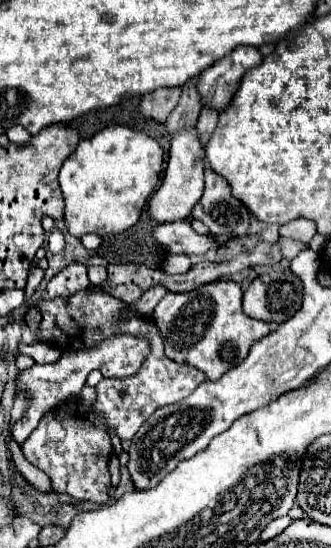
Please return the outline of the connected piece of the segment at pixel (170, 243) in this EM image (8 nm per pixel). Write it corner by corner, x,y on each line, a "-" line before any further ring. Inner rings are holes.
185,220
183,222
175,222
175,224
155,226
151,230
151,234
171,254
187,254
187,256
197,254
197,256
201,256
215,242
215,238
211,234
209,236
197,234

